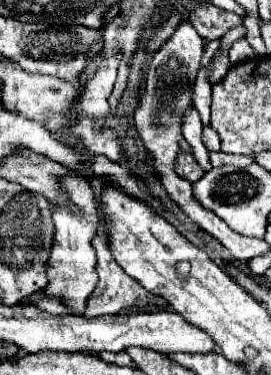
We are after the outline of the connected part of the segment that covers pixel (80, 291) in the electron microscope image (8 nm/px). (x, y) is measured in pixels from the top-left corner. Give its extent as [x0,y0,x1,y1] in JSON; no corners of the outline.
[45,172,99,316]

